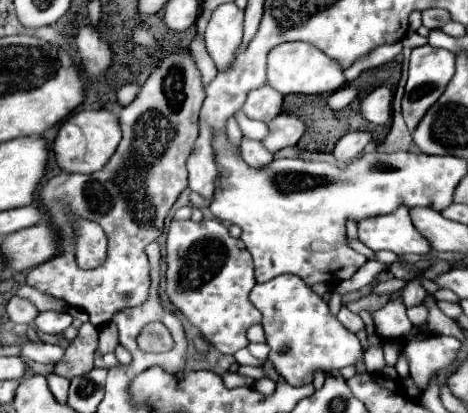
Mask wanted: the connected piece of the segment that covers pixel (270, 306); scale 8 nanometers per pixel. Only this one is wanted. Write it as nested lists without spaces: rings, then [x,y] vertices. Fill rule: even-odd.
[[[278,275],[266,283],[258,283],[250,301],[262,311],[262,327],[266,333],[266,345],[270,347],[268,361],[274,369],[294,387],[308,385],[316,371],[332,371],[348,365],[356,365],[360,359],[360,341],[350,333],[336,315],[330,313],[328,303],[316,295],[300,277]]]

